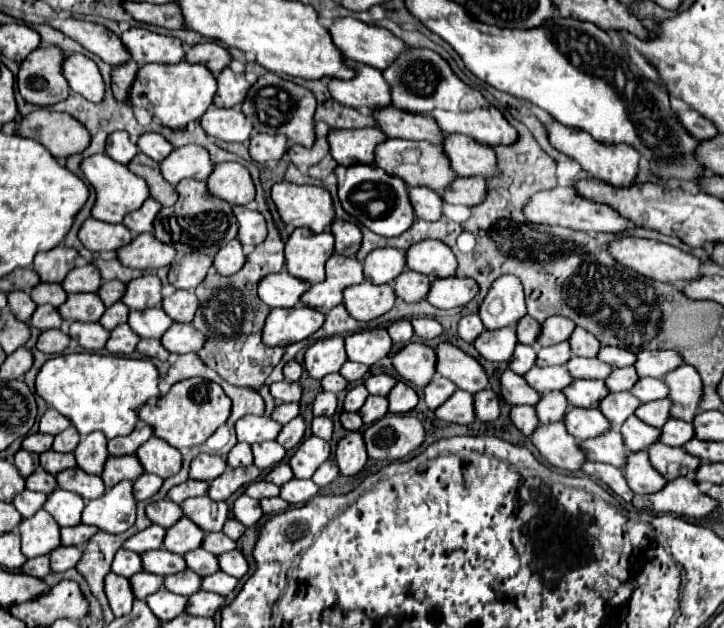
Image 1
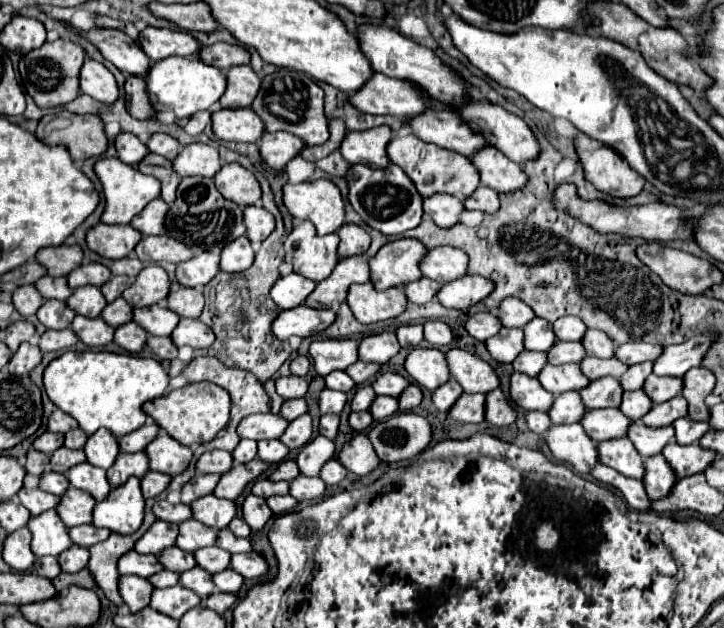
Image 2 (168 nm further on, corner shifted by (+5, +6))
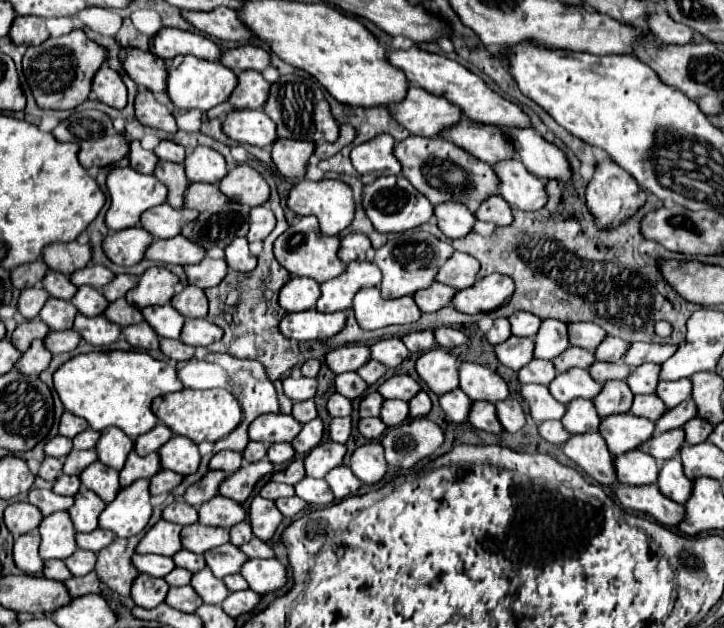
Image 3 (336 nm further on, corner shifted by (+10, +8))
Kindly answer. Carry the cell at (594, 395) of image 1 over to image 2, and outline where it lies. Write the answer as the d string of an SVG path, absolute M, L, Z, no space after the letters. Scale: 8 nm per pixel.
M615 377L595 379L589 383L589 387L585 387L585 391L579 391L587 409L619 407L621 393L623 393L623 389Z

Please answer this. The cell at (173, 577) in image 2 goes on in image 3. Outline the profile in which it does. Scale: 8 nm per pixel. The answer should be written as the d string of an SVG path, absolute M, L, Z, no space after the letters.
M176 567L172 573L168 573L164 577L168 581L168 585L172 587L182 587L182 585L188 585L190 579L192 579L192 573L188 569L182 569L182 567Z

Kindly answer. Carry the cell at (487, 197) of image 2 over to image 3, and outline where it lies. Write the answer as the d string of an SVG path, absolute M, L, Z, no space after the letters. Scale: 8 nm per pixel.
M496 195L496 197L490 197L488 201L484 201L484 203L478 207L476 217L478 217L480 221L488 221L488 223L494 223L494 225L498 225L498 227L506 227L506 225L512 223L512 217L514 217L514 215L512 215L510 205L508 205L500 195Z

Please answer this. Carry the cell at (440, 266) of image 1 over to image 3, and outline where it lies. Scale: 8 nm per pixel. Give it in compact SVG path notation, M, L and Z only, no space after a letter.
M456 251L440 267L440 271L436 275L436 281L444 283L444 285L450 285L450 287L456 287L460 291L460 289L468 289L476 283L478 271L480 271L480 263L474 257Z

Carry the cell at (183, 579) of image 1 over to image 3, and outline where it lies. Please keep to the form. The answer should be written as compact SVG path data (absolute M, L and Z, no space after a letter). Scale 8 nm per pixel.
M208 567L194 573L190 585L202 597L202 601L210 603L210 605L220 605L224 601L224 597L228 597L228 593L230 593L228 587L224 585L224 581L216 579Z

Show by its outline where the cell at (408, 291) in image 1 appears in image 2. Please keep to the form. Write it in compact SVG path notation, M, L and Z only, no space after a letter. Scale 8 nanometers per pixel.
M421 277L421 279L405 285L405 295L407 295L407 299L409 299L411 303L423 305L423 303L433 301L437 289L439 289L439 283L437 283L437 281L431 281L431 279Z

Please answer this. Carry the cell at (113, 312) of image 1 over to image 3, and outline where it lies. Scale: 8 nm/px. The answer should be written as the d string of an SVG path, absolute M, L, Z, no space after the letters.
M118 299L118 301L110 303L110 307L104 311L104 315L108 317L108 321L112 321L120 327L130 327L130 325L136 325L136 323L144 321L142 311L134 305L128 305L126 299Z

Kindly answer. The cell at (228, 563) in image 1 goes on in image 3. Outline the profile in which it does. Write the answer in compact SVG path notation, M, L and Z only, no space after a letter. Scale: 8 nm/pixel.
M250 559L244 563L240 575L258 595L280 591L288 581L286 565L282 565L278 559Z

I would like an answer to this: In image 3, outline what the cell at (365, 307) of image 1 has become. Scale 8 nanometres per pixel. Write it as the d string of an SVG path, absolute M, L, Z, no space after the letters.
M378 287L360 289L354 297L354 313L358 325L362 329L374 331L388 325L406 325L420 319L422 311L418 309L414 297L400 297L400 299L384 299Z

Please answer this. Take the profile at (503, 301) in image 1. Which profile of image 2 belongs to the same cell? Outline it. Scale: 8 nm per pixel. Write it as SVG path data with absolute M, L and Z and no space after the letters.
M509 297L499 303L497 317L501 319L501 325L505 327L523 327L527 321L535 317L535 313L525 303L521 303L521 299Z

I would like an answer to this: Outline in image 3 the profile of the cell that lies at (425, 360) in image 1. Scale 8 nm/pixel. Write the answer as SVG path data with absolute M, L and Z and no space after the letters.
M432 349L424 353L416 361L416 371L422 377L422 381L436 393L444 395L450 393L460 385L458 379L458 359L456 355L444 351L444 349Z

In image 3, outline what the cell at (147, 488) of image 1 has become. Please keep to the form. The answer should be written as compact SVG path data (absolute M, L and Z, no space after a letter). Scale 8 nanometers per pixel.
M160 471L158 475L152 477L150 481L150 491L152 495L160 495L160 493L172 493L180 483L182 483L182 475L180 473L172 473L172 471Z

